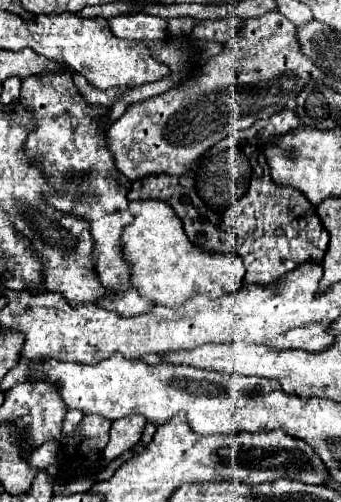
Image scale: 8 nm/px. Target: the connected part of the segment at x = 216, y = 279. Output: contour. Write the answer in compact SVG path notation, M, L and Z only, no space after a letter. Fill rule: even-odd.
M159 200L129 202L135 222L123 230L123 252L131 262L131 284L141 296L161 306L183 304L195 292L207 292L211 298L233 294L241 288L245 266L239 254L203 254L183 232L183 224L169 204Z

